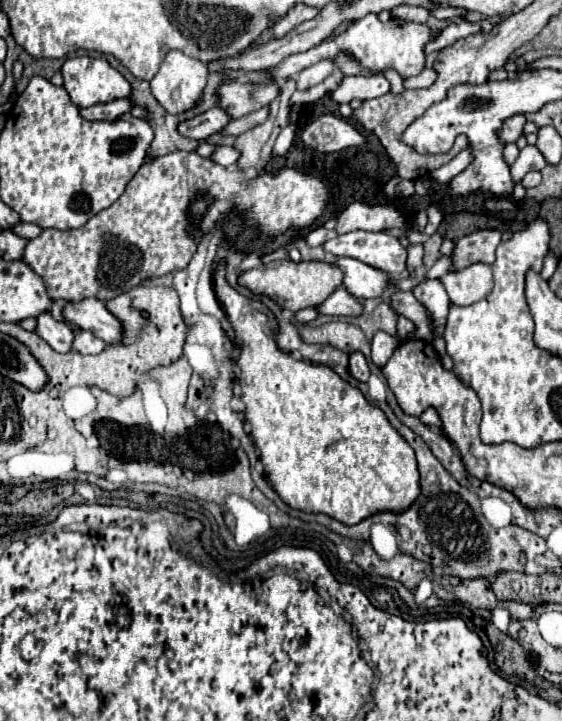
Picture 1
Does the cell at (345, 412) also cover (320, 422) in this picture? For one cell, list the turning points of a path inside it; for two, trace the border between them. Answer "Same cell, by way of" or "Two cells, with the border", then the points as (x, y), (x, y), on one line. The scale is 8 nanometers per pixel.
Same cell, by way of (337, 417)

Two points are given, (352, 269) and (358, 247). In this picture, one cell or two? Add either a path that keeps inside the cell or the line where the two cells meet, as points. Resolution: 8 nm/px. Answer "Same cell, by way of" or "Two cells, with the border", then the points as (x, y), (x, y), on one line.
Two cells, with the border (329, 258), (344, 256), (361, 260), (362, 263), (369, 264), (370, 267), (386, 272), (391, 278)

